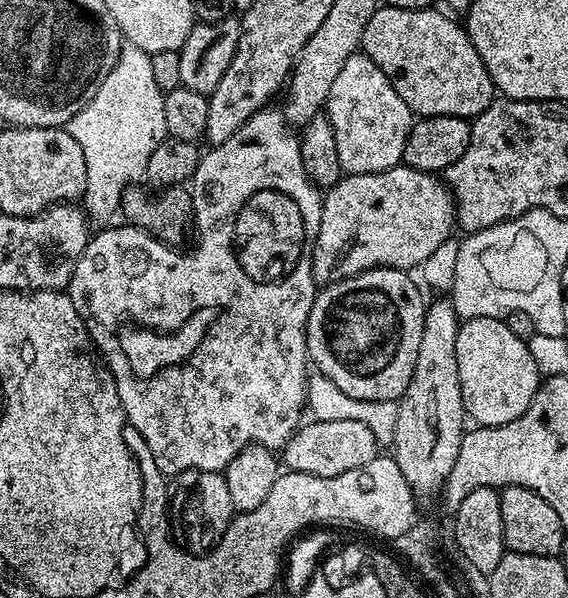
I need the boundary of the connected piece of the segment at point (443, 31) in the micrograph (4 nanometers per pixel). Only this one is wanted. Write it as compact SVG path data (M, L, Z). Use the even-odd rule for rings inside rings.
M381 6L376 13L366 22L366 30L360 39L360 47L363 55L369 56L390 78L394 90L398 90L398 98L406 102L406 106L417 117L425 116L462 116L475 118L481 116L497 99L498 89L493 84L478 50L474 50L474 42L468 37L463 23L455 24L448 16L436 12L435 7L422 10L402 10L401 8L389 8Z

